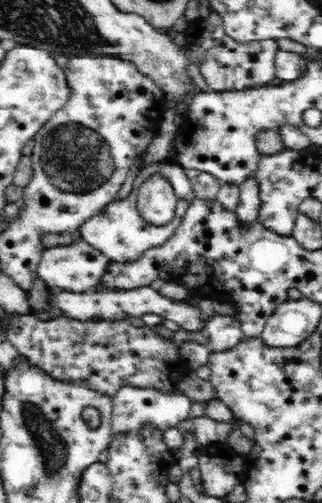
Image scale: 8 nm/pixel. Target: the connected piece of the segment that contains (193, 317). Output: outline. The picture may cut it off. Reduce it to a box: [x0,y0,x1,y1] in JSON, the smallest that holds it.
[48,286,206,332]

